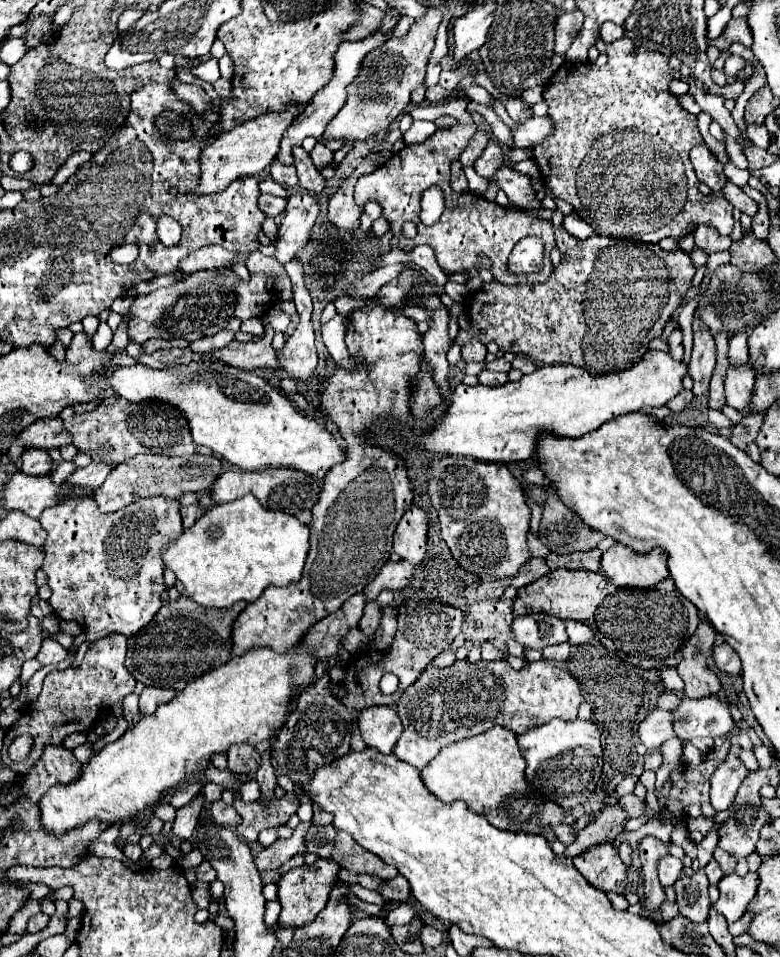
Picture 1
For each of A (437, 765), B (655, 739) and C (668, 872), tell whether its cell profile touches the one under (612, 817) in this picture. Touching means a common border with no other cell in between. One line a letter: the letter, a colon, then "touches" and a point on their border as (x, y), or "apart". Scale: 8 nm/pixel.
A: touches (574, 840)
B: apart
C: apart

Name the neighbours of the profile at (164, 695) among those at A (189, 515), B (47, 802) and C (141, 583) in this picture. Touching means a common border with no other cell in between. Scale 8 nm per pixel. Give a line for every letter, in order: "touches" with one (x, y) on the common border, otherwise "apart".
A: apart
B: touches (159, 705)
C: apart

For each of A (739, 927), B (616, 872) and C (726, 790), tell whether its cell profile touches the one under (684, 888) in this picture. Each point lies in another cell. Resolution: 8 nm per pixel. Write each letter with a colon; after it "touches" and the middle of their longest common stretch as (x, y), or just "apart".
A: apart
B: apart
C: apart

